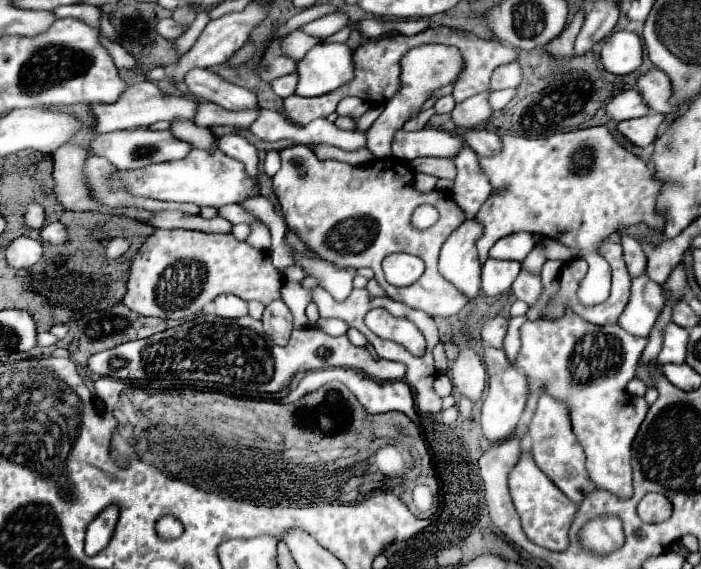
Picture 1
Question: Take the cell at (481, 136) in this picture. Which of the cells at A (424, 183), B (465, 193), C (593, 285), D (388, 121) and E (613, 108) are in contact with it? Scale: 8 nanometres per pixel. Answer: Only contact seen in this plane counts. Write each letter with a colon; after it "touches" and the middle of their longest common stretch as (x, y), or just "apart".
A: apart
B: touches (472, 149)
C: touches (495, 153)
D: apart
E: apart

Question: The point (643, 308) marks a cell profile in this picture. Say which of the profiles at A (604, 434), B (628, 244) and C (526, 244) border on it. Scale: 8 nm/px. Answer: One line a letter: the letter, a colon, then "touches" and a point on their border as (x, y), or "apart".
A: touches (629, 333)
B: touches (639, 273)
C: apart

